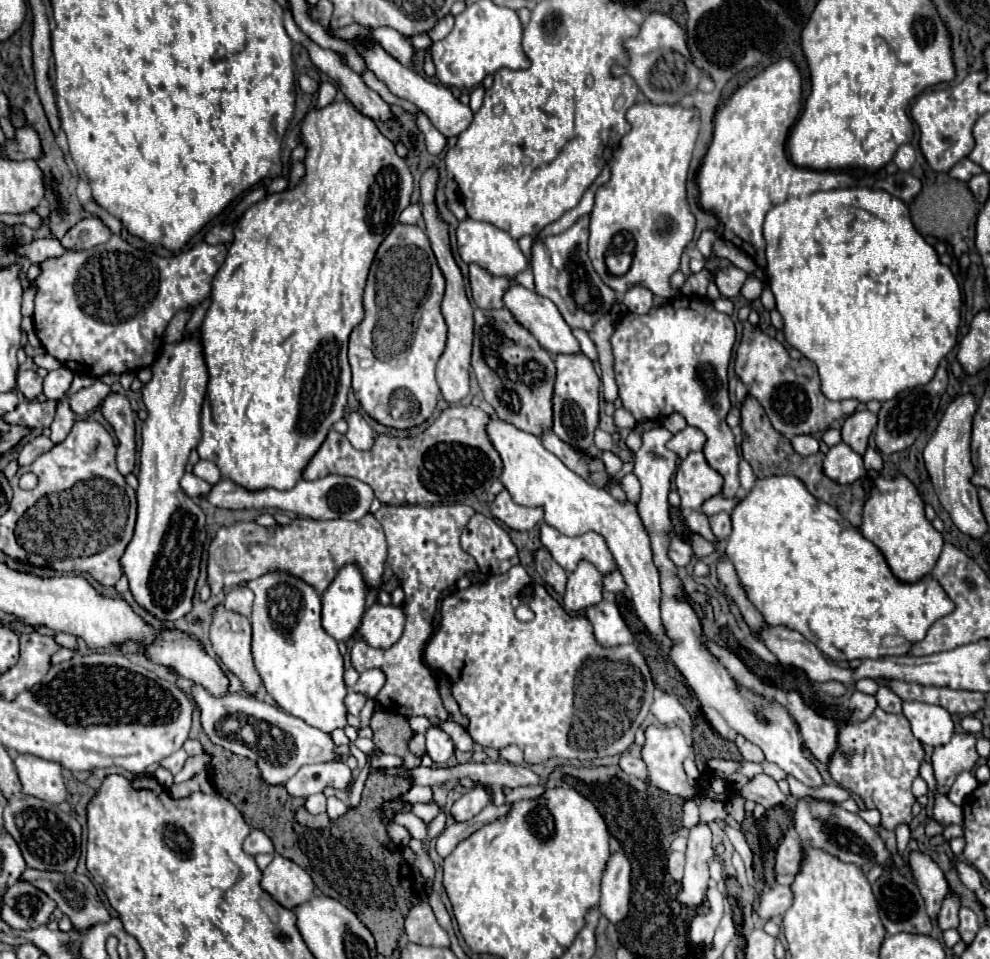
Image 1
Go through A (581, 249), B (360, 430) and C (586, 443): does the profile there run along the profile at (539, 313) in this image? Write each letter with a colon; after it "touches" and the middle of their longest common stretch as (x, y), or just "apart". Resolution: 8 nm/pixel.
A: touches (555, 306)
B: apart
C: touches (567, 353)

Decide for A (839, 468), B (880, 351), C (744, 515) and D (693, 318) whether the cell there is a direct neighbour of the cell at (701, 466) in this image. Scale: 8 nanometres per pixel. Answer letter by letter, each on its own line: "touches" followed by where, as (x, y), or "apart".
A: apart
B: apart
C: apart
D: touches (715, 470)

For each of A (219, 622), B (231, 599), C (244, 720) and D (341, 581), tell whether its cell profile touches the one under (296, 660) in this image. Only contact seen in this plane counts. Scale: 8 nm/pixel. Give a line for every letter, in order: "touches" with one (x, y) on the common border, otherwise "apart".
A: touches (251, 652)
B: touches (253, 600)
C: touches (303, 720)
D: touches (321, 622)

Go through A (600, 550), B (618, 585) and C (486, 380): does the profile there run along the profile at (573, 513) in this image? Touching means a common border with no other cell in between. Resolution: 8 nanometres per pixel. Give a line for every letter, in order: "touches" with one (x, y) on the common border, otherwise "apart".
A: touches (582, 534)
B: touches (623, 578)
C: touches (515, 425)

